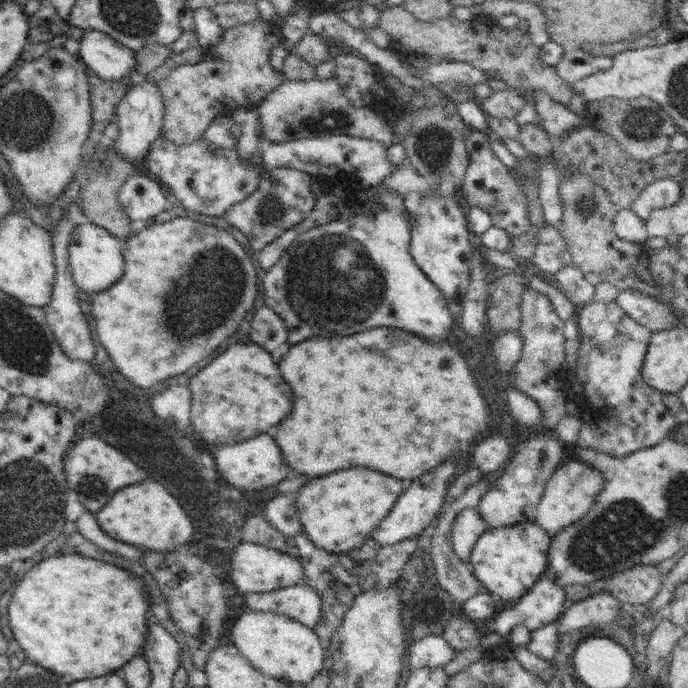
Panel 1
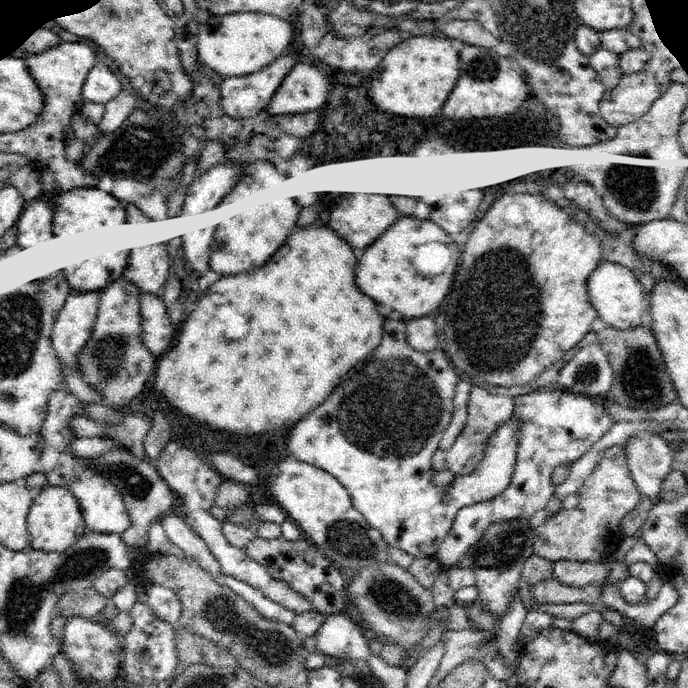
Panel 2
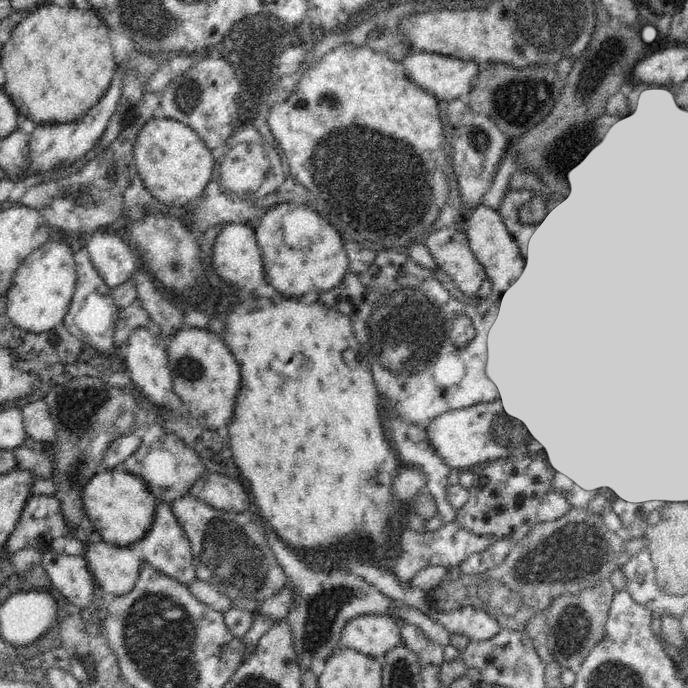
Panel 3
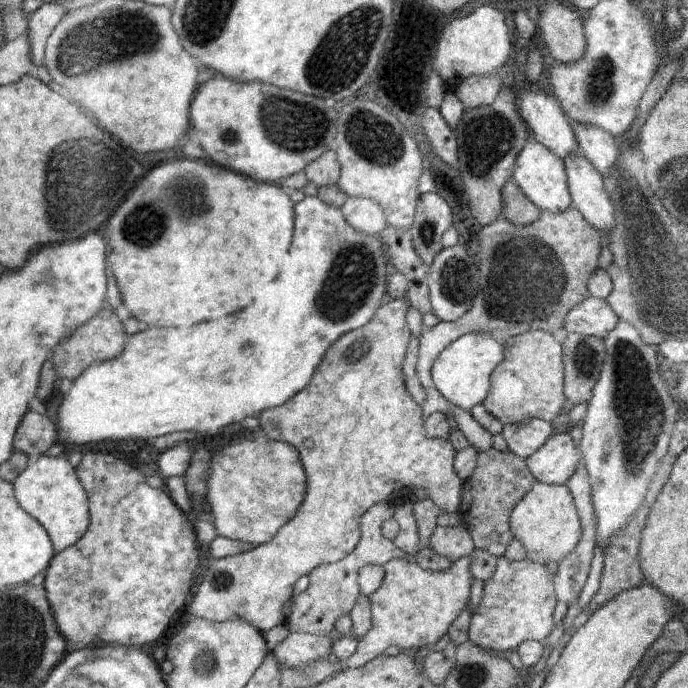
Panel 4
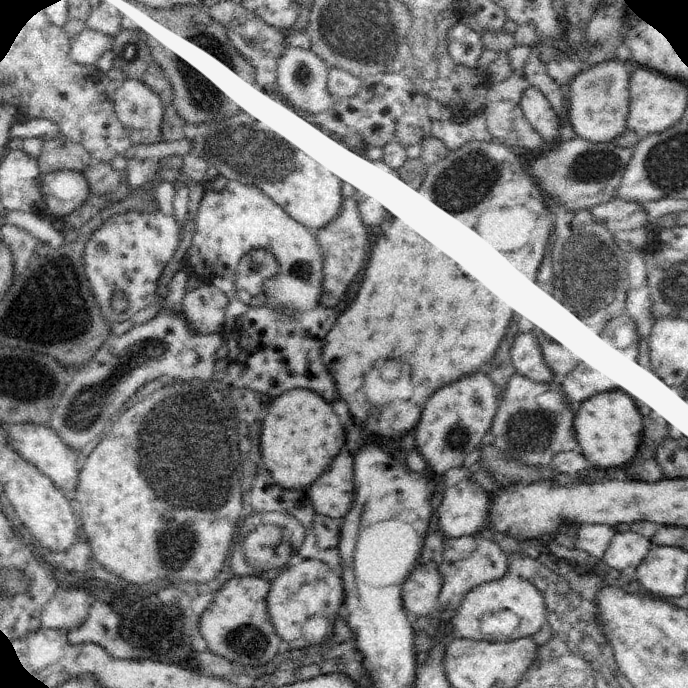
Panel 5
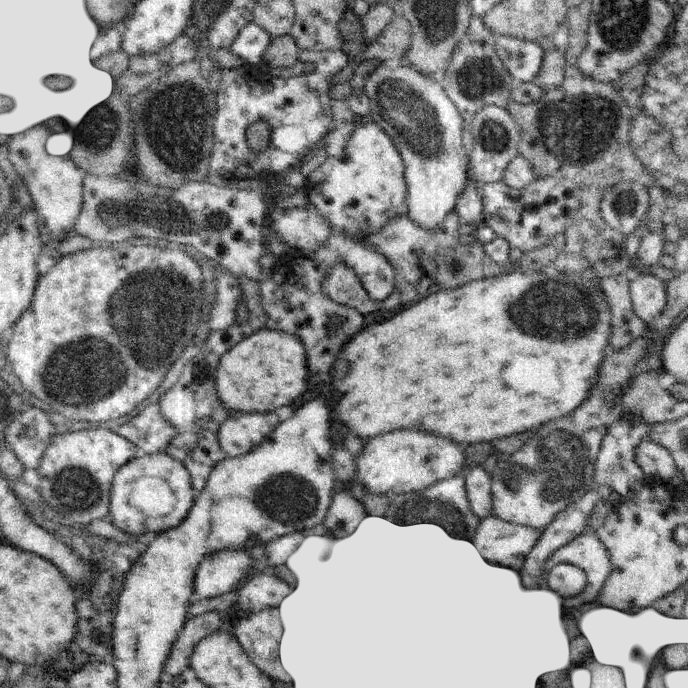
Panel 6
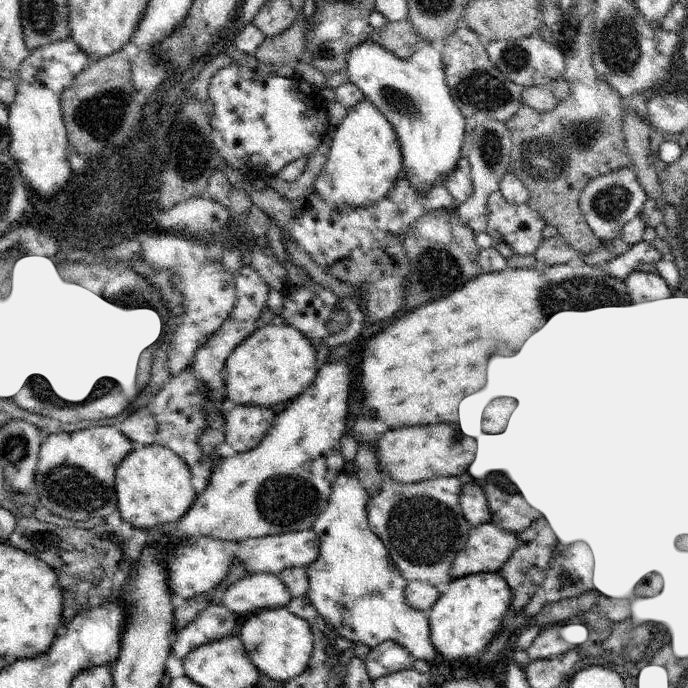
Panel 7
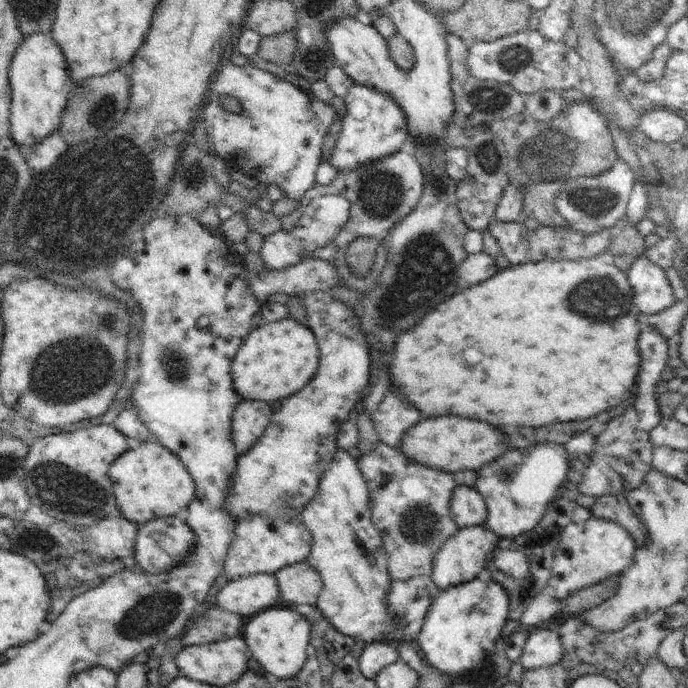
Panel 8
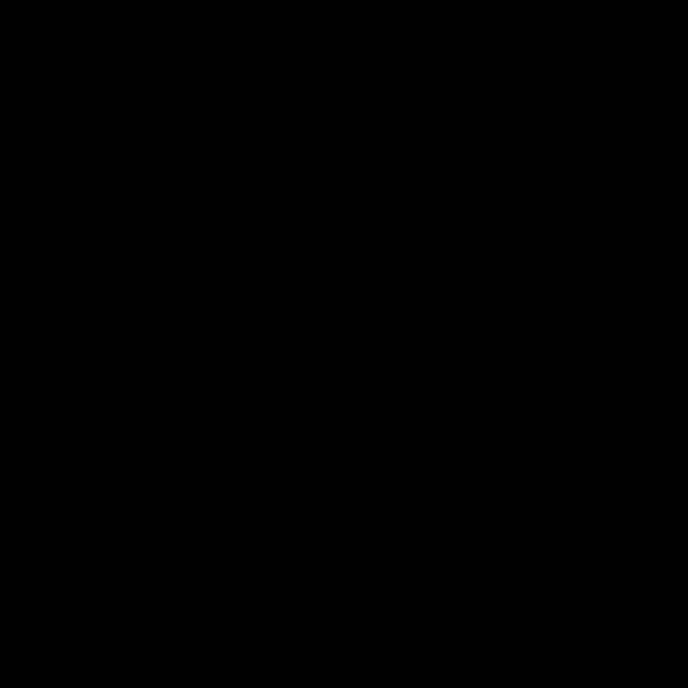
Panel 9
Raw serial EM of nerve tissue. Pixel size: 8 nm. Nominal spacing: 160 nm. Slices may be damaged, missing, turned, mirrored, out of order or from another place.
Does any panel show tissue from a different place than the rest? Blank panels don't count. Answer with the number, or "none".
4

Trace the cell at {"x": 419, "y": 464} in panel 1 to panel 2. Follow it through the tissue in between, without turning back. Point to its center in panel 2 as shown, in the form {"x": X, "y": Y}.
{"x": 257, "y": 350}

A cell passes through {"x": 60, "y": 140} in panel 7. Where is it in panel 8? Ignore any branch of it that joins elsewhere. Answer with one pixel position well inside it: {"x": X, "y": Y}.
{"x": 41, "y": 86}

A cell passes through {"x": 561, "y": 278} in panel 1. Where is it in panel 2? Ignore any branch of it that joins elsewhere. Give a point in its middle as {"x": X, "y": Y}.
{"x": 181, "y": 536}

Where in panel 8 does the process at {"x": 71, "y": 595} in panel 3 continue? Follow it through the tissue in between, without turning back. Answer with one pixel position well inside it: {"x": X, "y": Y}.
{"x": 544, "y": 649}

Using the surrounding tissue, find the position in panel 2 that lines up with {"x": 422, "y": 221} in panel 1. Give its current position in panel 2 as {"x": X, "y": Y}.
{"x": 345, "y": 507}

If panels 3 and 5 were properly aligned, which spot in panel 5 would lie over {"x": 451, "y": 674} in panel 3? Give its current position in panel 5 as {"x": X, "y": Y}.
{"x": 523, "y": 43}

